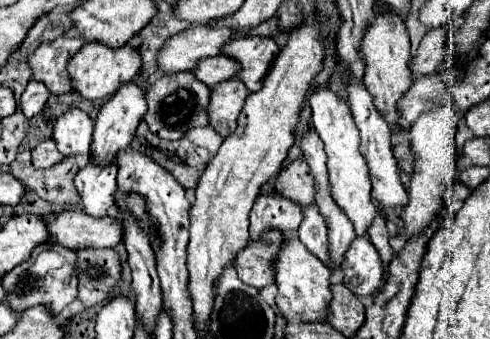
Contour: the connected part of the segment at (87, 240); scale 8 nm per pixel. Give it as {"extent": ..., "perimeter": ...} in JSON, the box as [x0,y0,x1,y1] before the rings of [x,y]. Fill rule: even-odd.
{"extent":[49,212,123,250],"perimeter":[[[61,212],[49,220],[51,244],[61,244],[69,250],[83,248],[115,248],[123,242],[123,224],[111,216],[89,216],[85,212]]]}

